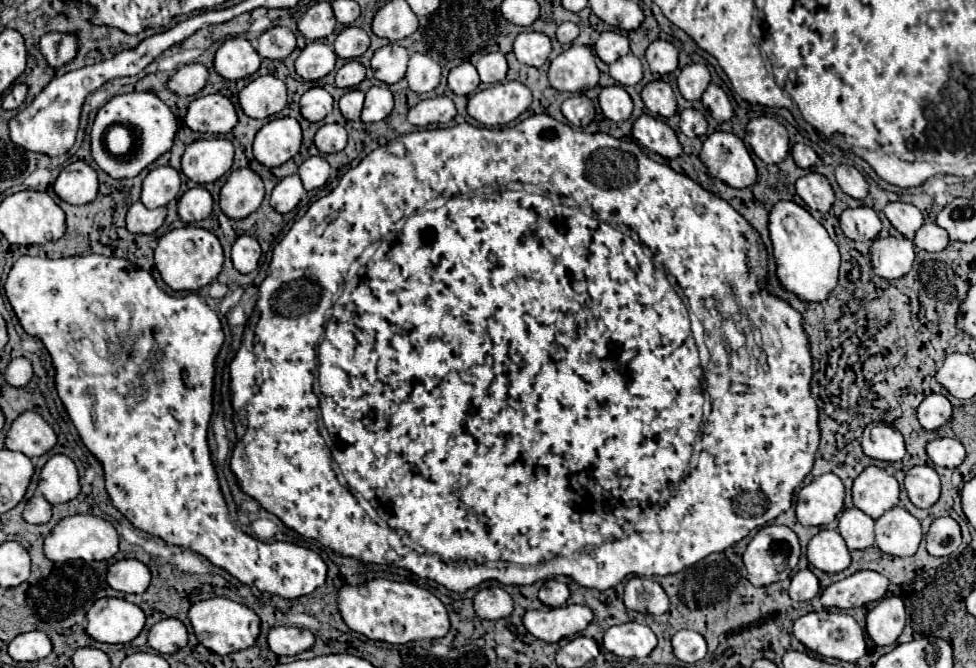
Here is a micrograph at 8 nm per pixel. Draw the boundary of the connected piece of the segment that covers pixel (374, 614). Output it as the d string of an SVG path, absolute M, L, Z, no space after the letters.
M371 579L363 583L363 593L359 585L343 585L337 595L337 607L349 629L365 635L367 639L385 643L409 643L419 639L439 639L449 631L449 617L445 605L427 589L415 583Z

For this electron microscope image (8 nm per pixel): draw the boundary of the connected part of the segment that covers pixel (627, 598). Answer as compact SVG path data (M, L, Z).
M633 577L625 585L623 593L625 607L639 613L651 613L651 615L663 615L669 609L669 599L663 587L647 577Z

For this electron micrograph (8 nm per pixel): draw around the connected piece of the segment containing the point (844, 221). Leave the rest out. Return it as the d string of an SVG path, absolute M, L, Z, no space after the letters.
M871 207L845 209L839 217L843 233L853 241L869 241L875 239L881 231L881 221Z

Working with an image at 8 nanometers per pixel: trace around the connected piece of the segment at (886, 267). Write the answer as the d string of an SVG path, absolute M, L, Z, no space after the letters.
M877 237L869 249L871 267L875 275L883 279L899 279L909 273L915 253L909 239L897 237Z

